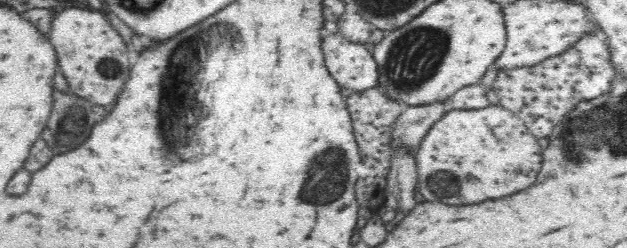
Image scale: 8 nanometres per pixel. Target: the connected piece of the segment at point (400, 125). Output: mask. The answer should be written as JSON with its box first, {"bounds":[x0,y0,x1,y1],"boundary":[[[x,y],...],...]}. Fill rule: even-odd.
{"bounds":[392,100,445,150],"boundary":[[[445,100],[415,105],[403,110],[393,124],[392,142],[393,150],[397,147],[410,147],[419,149],[427,131],[445,115]]]}

